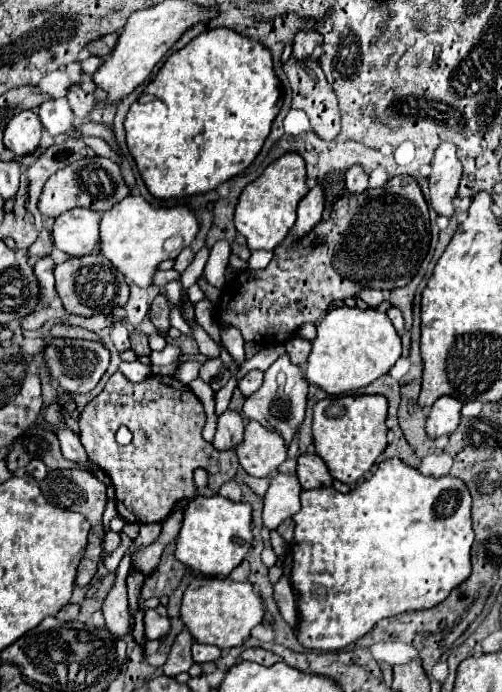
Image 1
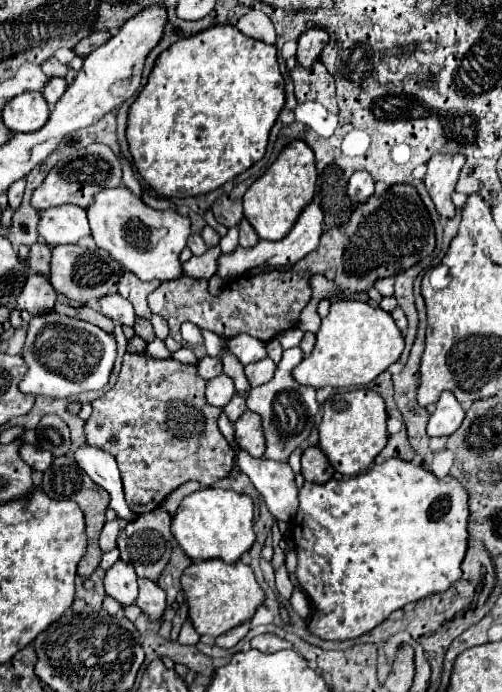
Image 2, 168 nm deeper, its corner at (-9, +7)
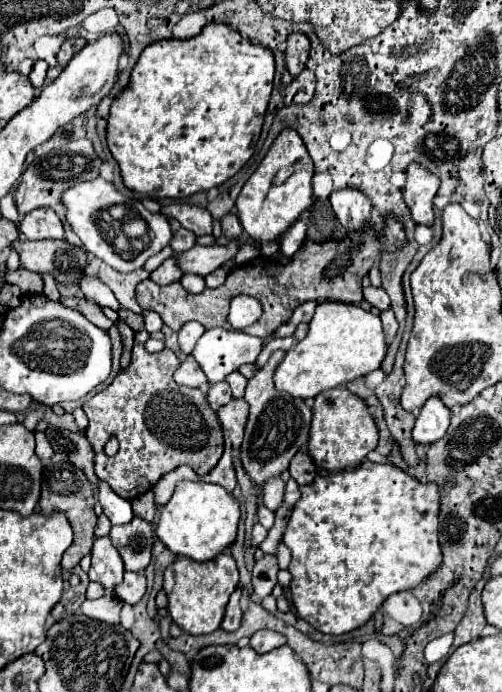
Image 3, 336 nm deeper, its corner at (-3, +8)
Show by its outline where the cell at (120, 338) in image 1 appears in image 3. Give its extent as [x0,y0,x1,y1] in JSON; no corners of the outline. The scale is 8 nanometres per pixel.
[79,274,121,310]

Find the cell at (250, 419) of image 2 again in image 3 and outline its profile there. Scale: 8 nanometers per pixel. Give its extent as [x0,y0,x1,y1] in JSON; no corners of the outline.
[217,400,249,448]

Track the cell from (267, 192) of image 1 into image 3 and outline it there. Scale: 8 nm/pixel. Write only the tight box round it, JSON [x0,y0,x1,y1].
[235,128,313,256]

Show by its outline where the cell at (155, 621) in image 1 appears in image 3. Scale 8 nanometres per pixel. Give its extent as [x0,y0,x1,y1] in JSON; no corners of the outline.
[115,572,145,604]

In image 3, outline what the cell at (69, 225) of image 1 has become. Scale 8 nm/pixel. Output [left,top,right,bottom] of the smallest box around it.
[19,208,65,240]

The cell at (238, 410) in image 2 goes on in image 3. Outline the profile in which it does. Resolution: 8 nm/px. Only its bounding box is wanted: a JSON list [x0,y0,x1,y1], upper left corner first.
[207,380,231,410]

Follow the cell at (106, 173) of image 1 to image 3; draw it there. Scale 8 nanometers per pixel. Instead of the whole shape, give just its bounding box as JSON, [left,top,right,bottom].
[13,140,101,248]

